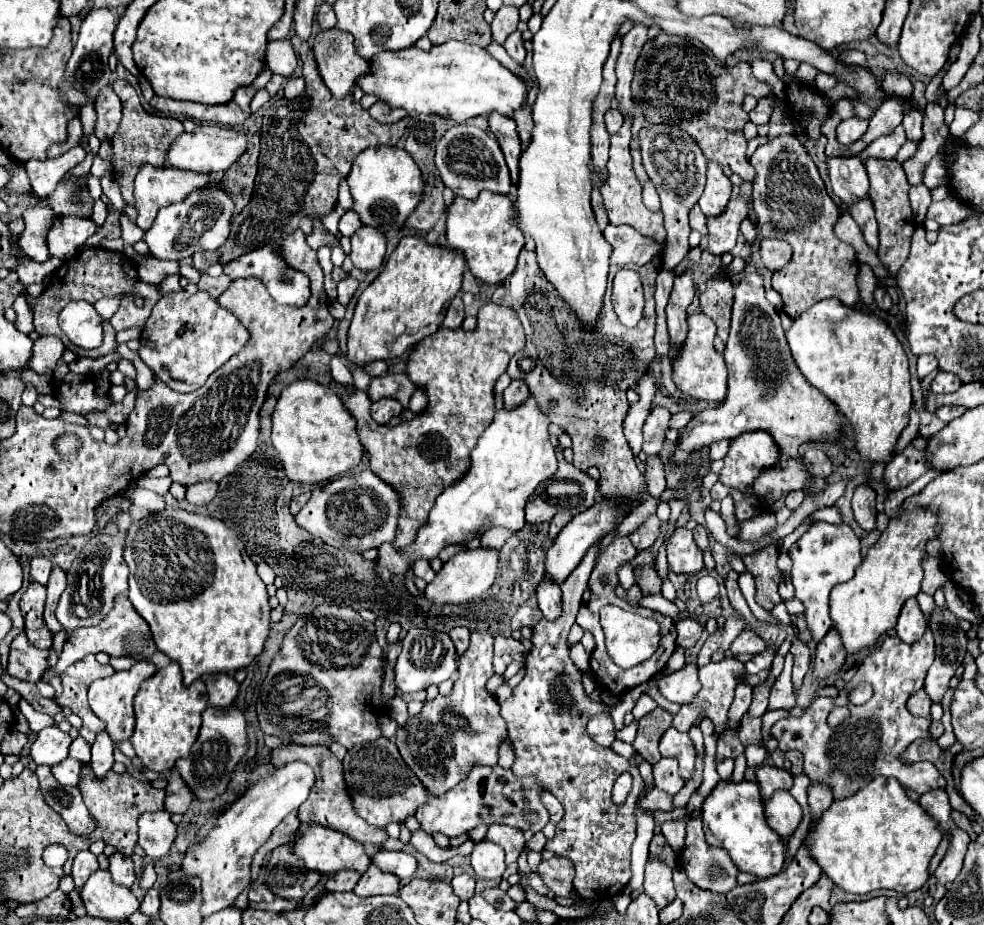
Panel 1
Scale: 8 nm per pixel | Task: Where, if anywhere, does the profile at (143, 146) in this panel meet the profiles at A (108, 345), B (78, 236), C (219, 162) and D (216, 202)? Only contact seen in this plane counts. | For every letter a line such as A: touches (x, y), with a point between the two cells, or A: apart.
A: apart
B: apart
C: touches (171, 146)
D: apart

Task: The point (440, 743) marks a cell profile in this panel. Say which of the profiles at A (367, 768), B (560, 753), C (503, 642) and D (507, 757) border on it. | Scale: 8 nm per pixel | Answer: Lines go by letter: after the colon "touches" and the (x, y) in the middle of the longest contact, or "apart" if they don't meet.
A: touches (410, 768)
B: touches (502, 718)
C: touches (492, 647)
D: touches (498, 749)

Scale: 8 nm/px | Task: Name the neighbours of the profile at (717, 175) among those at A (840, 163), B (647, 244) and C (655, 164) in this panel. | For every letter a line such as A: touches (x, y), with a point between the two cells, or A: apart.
A: apart
B: apart
C: touches (705, 183)

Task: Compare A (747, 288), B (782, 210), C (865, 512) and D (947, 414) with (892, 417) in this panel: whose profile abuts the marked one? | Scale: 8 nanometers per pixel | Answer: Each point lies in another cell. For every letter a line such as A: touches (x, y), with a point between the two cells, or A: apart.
A: touches (807, 380)
B: touches (826, 299)
C: apart
D: apart

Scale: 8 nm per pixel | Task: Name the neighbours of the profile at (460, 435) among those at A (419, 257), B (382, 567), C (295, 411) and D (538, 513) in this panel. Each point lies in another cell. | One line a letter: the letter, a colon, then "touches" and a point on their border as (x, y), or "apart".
A: touches (426, 336)
B: touches (444, 489)
C: touches (353, 417)
D: apart

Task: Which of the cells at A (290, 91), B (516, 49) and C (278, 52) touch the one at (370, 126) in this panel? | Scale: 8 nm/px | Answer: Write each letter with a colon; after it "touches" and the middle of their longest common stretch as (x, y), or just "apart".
A: touches (293, 97)
B: apart
C: touches (293, 47)

